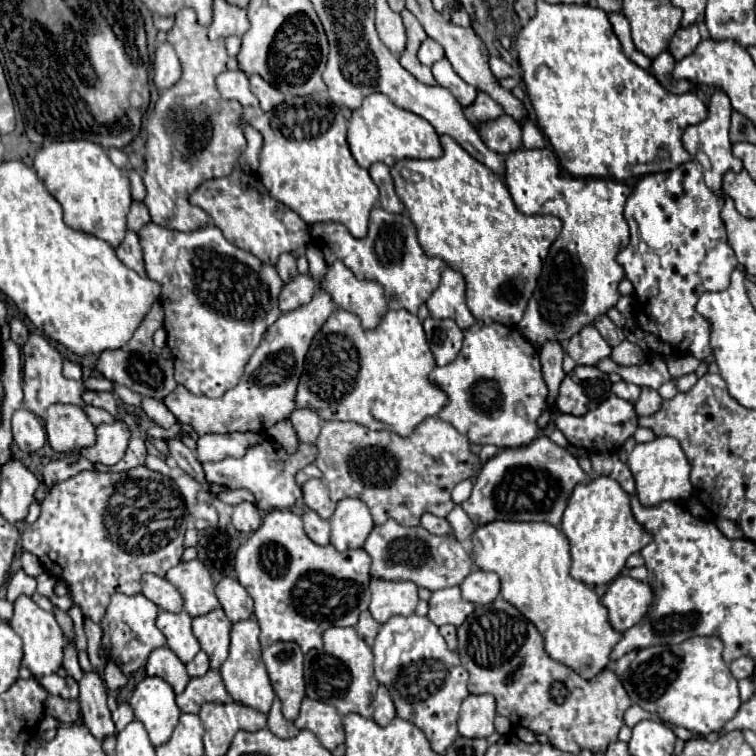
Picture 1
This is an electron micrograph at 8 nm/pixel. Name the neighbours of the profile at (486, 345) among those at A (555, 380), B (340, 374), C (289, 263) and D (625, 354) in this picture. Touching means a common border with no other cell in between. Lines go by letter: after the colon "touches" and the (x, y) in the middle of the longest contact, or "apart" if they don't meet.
A: touches (543, 379)
B: touches (440, 388)
C: apart
D: apart

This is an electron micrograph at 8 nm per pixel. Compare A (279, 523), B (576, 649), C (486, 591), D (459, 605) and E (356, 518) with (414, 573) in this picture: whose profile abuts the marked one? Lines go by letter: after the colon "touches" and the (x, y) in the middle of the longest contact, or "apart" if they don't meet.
A: touches (370, 560)
B: touches (471, 558)
C: touches (466, 576)
D: touches (445, 586)
E: touches (367, 536)

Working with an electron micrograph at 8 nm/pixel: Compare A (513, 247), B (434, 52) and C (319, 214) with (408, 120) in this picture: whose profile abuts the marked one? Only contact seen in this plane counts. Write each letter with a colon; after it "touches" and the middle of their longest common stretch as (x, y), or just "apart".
A: touches (421, 158)
B: apart
C: touches (350, 149)

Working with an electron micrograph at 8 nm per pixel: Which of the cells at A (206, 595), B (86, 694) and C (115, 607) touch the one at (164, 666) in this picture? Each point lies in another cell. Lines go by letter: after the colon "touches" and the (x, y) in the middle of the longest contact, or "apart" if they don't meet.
A: apart
B: apart
C: touches (150, 653)

